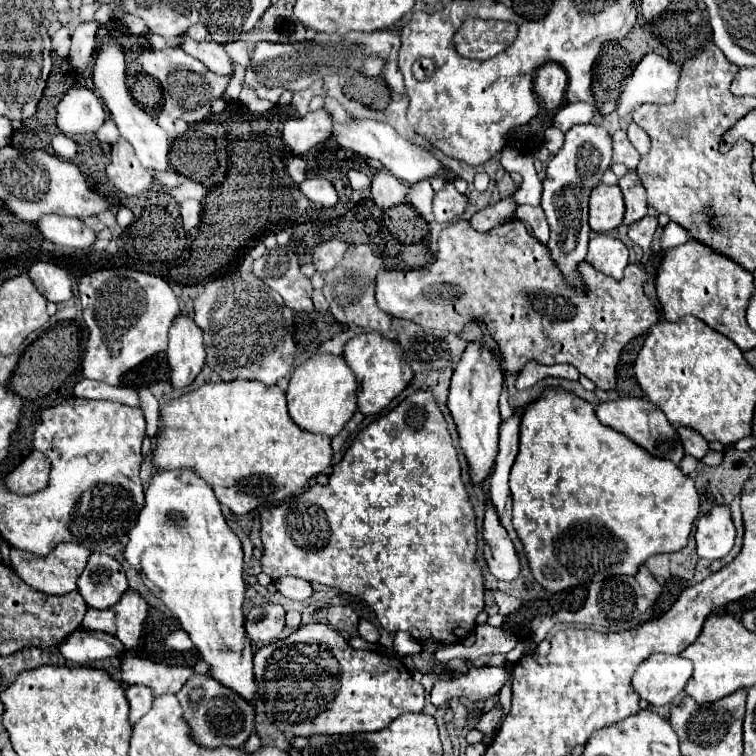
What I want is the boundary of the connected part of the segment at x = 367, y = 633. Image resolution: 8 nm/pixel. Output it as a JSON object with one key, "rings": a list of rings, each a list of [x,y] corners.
{"rings":[[[360,620],[360,624],[358,624],[358,634],[360,634],[366,642],[378,642],[378,638],[380,638],[378,628],[376,628],[372,622],[368,622],[368,620]]]}

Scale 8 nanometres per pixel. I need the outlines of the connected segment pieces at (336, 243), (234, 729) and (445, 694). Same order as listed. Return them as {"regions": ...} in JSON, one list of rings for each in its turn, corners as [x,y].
{"regions":[[[[328,240],[328,242],[322,242],[320,246],[316,246],[312,258],[314,258],[314,266],[318,272],[328,272],[332,270],[342,258],[344,258],[344,252],[348,250],[348,244],[342,242],[342,240]]],[[[194,674],[192,678],[188,678],[188,682],[176,696],[184,708],[184,720],[190,724],[194,740],[202,746],[242,746],[254,732],[256,708],[248,704],[248,700],[236,696],[236,692],[228,690],[228,686],[220,686],[220,682],[216,682],[208,674]]],[[[482,666],[470,668],[462,678],[438,680],[434,682],[430,700],[432,704],[446,704],[452,698],[470,698],[470,700],[486,700],[492,694],[498,694],[506,680],[506,670],[498,666]]]]}

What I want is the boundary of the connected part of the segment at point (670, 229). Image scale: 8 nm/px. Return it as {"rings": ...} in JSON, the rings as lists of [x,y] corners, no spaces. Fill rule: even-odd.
{"rings":[[[668,222],[660,234],[660,246],[662,250],[672,250],[674,246],[682,246],[684,242],[688,242],[688,234],[686,230],[676,224],[676,222]]]}

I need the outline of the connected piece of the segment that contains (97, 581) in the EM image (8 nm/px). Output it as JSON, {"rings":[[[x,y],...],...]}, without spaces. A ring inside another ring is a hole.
{"rings":[[[90,554],[84,572],[78,578],[78,592],[90,608],[108,608],[120,602],[128,590],[122,566],[106,554]]]}

